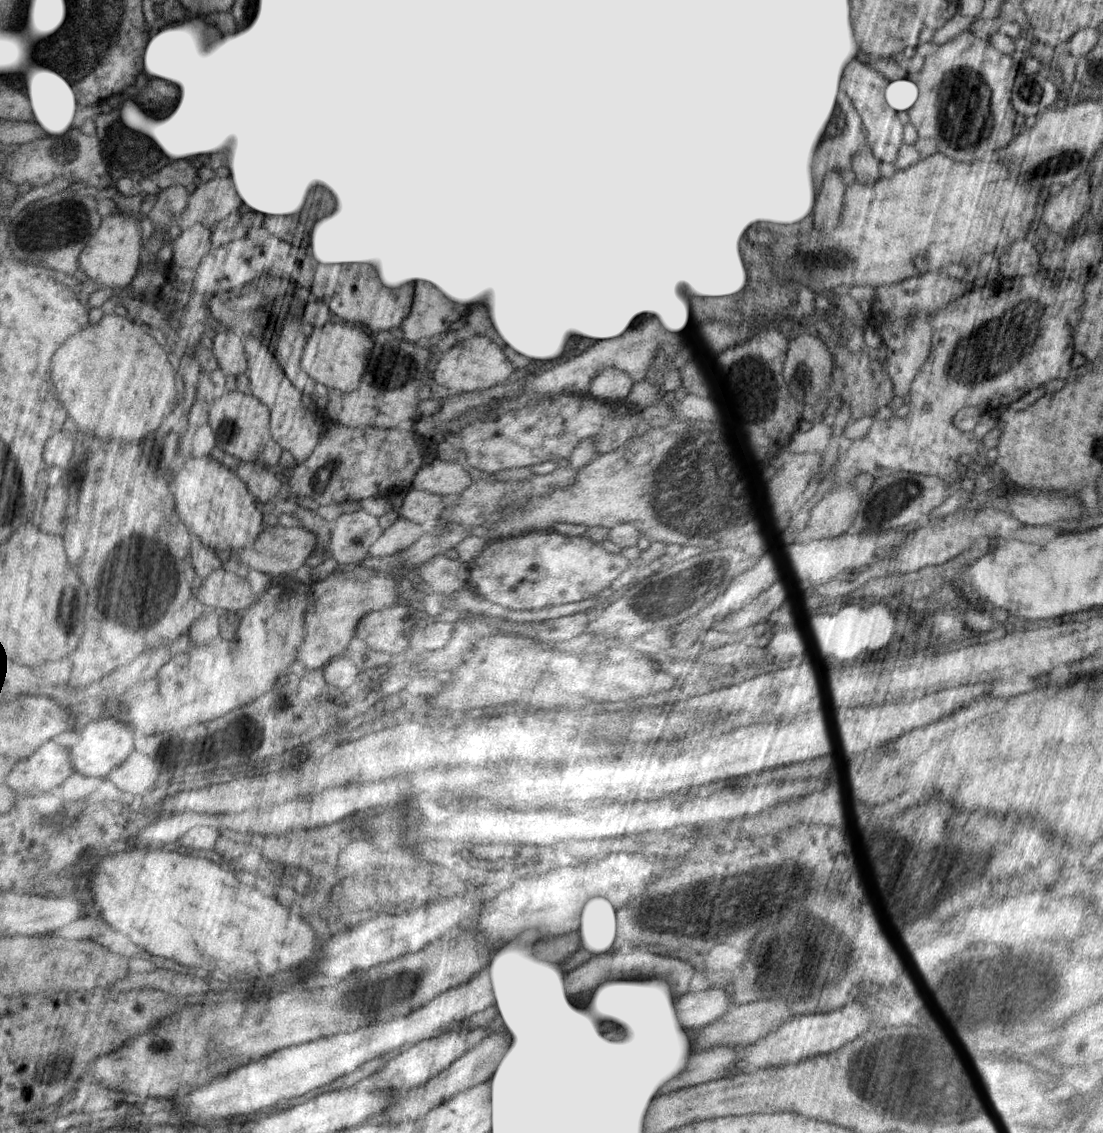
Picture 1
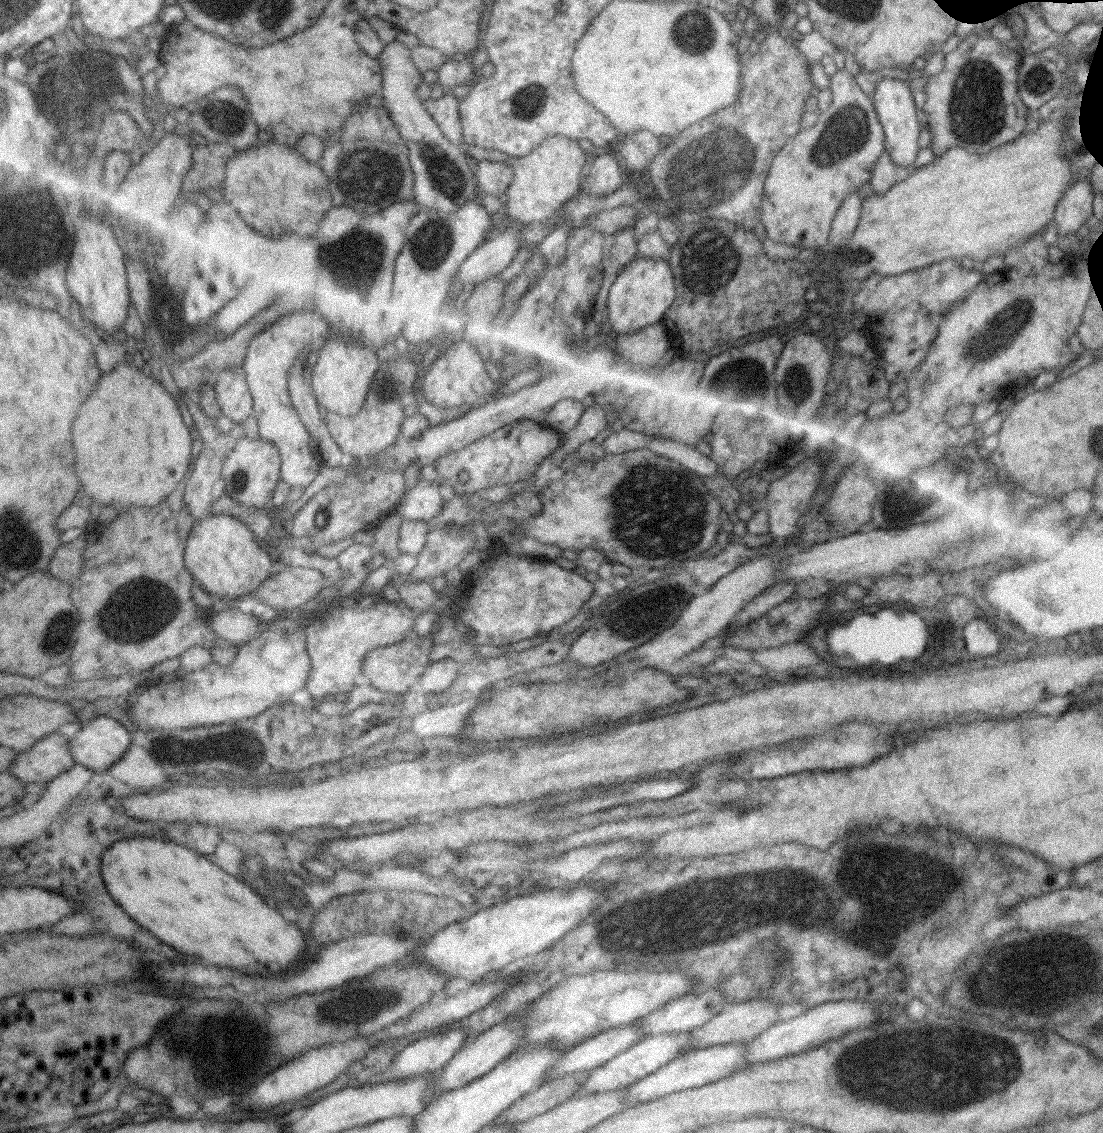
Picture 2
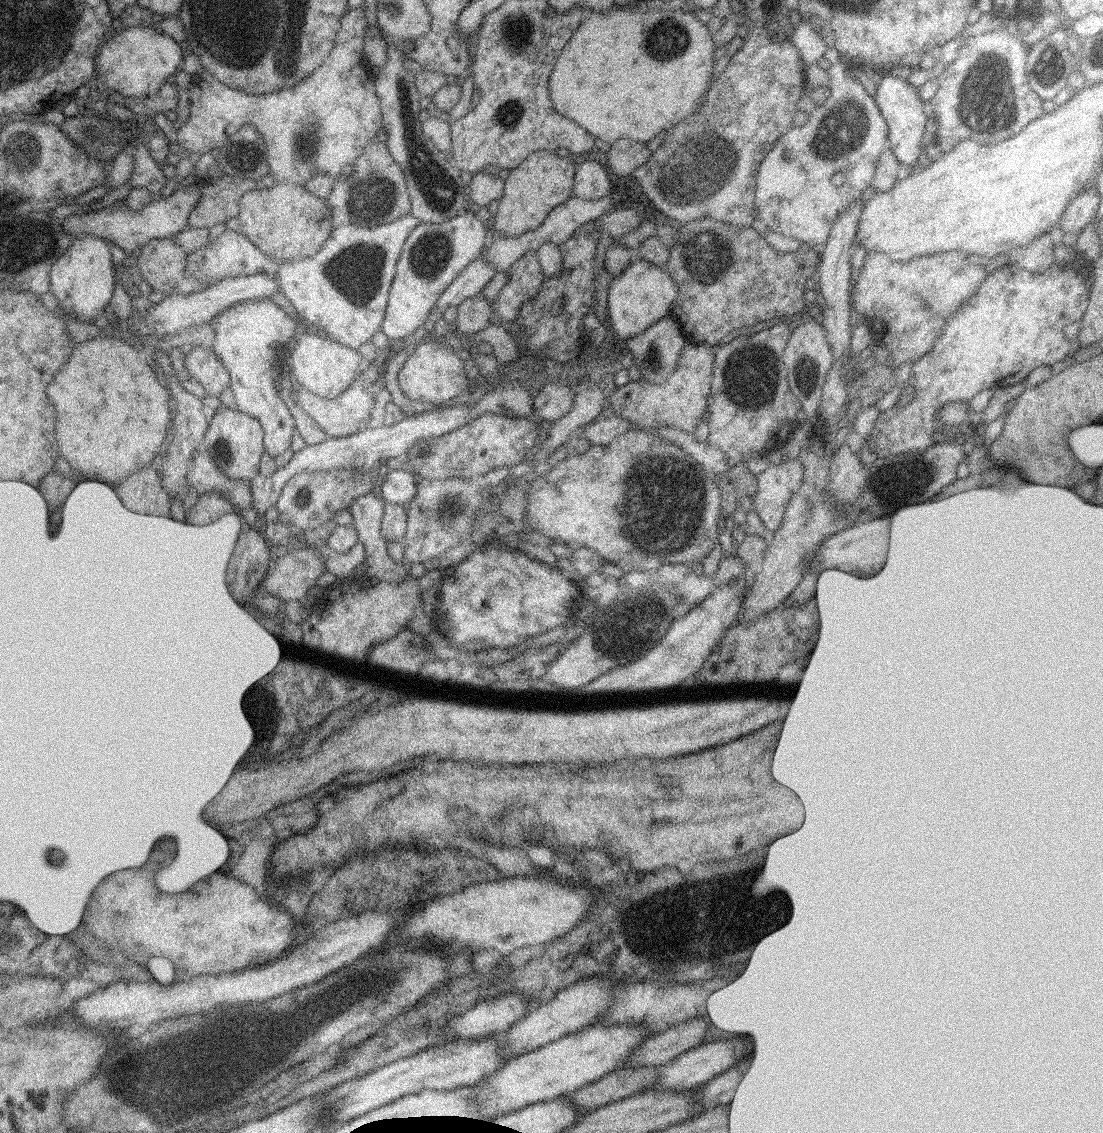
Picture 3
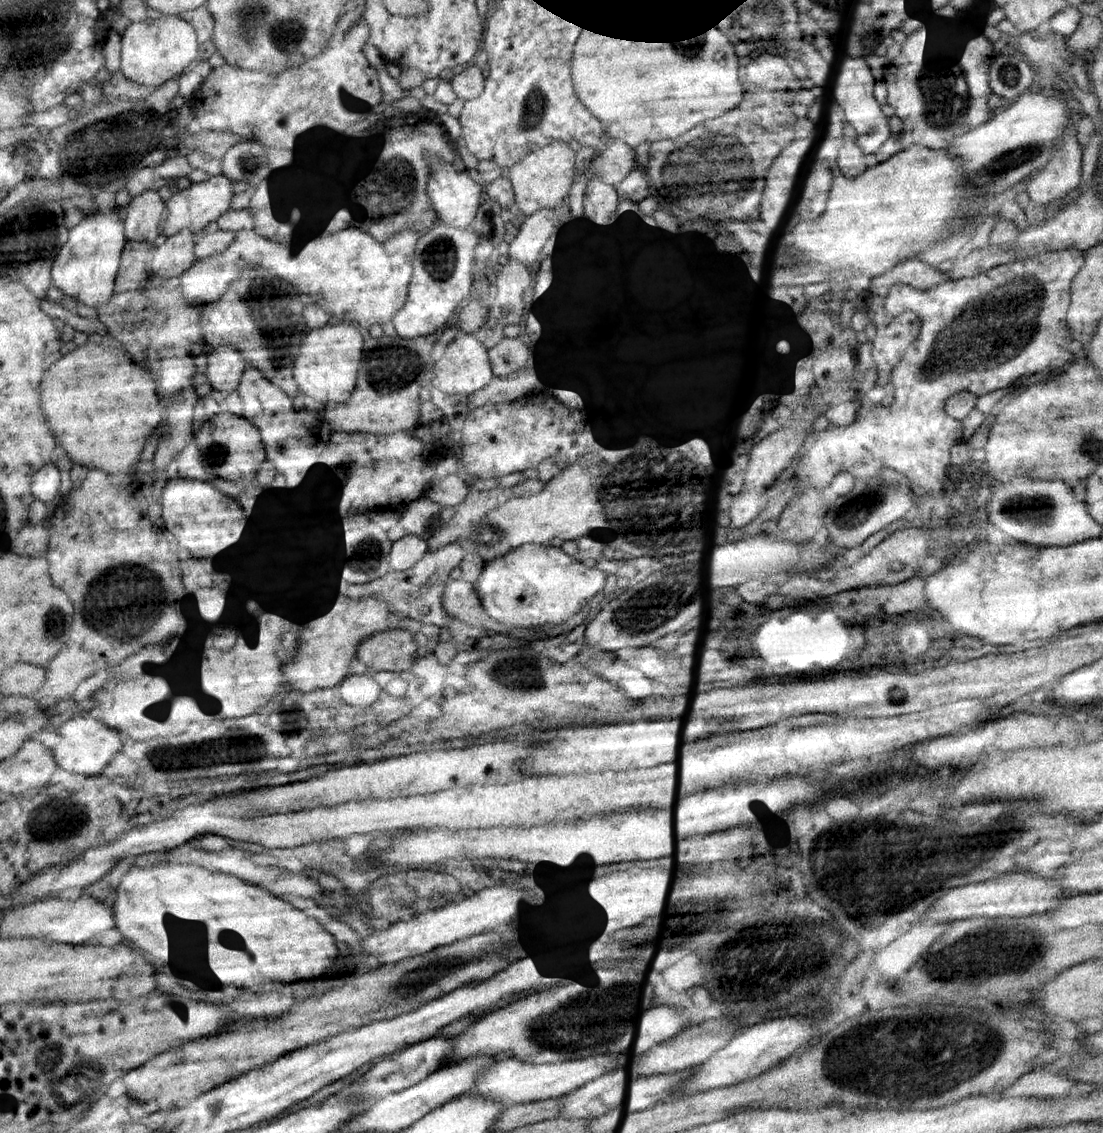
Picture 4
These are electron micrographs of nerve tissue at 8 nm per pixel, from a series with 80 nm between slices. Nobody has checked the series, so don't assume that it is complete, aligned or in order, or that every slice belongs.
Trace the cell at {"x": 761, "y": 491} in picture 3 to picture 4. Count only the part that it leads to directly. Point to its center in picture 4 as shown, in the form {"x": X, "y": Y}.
{"x": 773, "y": 455}

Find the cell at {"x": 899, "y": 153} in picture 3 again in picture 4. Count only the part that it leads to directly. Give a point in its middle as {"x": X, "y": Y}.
{"x": 850, "y": 80}

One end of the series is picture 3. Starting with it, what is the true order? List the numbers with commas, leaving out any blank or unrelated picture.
3, 2, 1, 4

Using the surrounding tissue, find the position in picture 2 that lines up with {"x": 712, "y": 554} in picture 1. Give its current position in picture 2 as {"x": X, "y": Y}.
{"x": 670, "y": 575}

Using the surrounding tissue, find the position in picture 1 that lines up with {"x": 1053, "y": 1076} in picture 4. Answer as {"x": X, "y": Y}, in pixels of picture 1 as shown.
{"x": 1031, "y": 1128}

